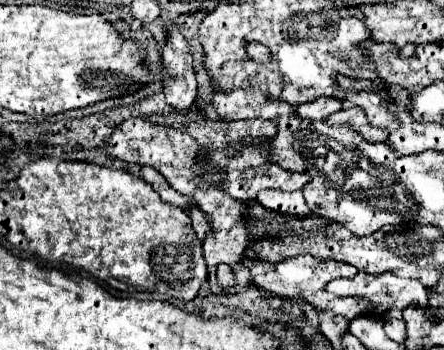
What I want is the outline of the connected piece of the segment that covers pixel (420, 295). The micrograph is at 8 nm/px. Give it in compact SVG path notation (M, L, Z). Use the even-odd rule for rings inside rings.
M358 272L354 278L350 280L332 280L326 286L328 292L336 294L336 296L358 296L368 300L368 304L372 304L372 308L376 310L376 316L390 320L390 318L400 318L402 310L408 304L418 304L418 306L428 306L428 290L412 278L400 278L392 272L388 274L368 274L368 272Z

